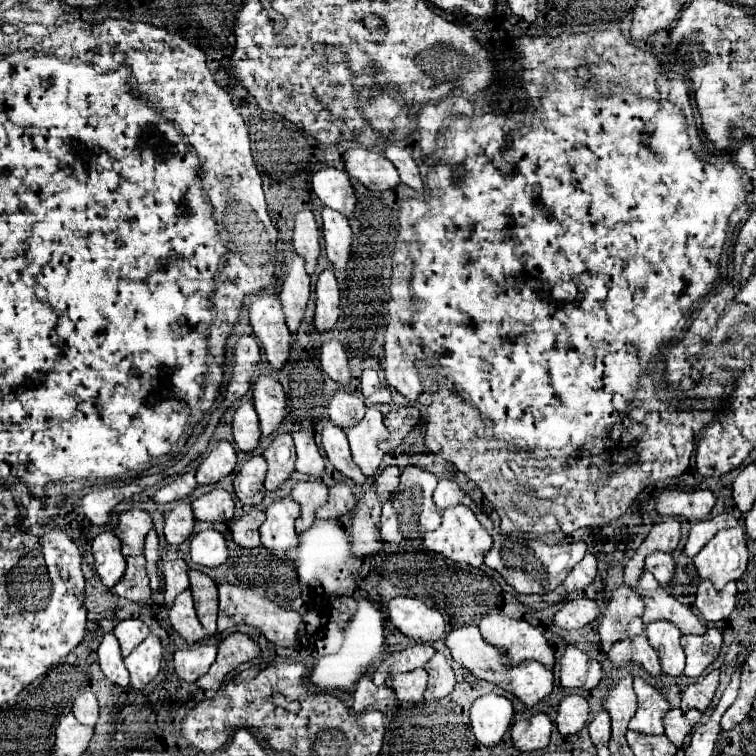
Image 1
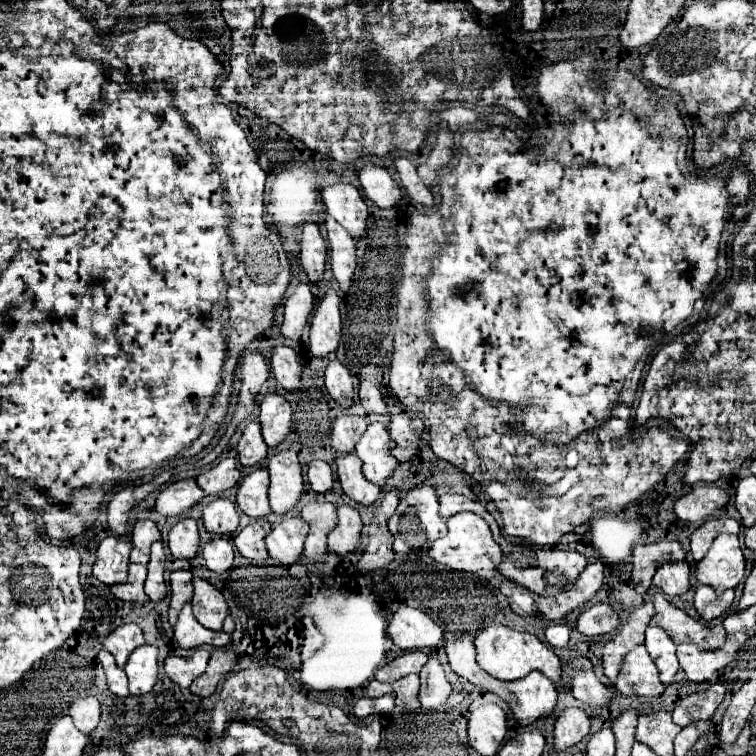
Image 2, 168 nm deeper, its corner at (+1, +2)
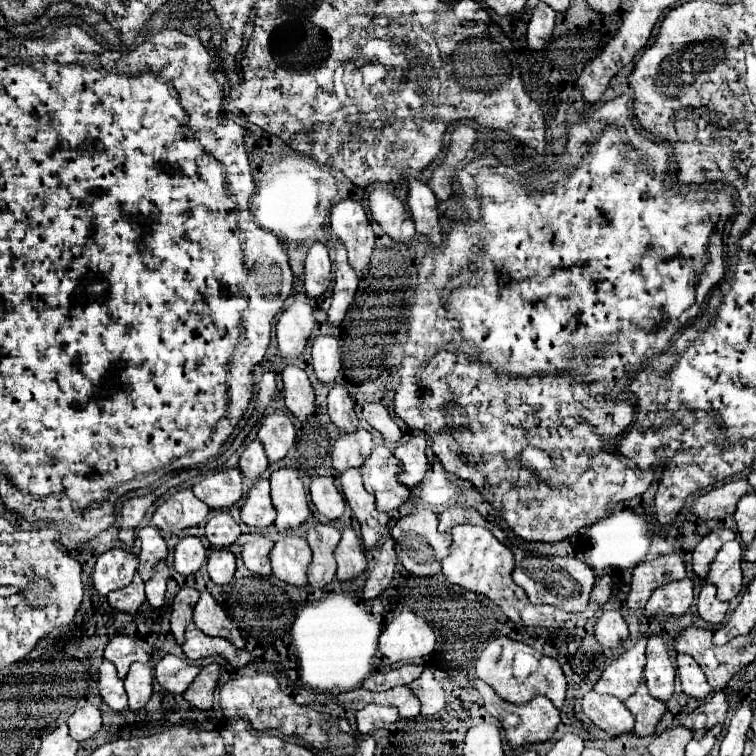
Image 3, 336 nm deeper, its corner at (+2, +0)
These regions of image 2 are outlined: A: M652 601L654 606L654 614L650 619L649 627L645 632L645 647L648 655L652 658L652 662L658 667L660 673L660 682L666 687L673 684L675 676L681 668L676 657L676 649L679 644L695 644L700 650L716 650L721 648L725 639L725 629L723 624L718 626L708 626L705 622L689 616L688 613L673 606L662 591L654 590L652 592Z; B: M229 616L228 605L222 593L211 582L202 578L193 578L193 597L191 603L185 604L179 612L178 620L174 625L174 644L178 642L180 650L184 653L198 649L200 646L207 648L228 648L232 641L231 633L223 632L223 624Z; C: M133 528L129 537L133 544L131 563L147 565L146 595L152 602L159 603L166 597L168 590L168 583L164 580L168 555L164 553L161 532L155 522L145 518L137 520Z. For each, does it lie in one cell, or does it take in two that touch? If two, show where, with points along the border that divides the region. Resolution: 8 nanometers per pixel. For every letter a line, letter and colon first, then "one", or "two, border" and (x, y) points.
A: two, border (649, 626), (659, 626), (676, 645)
B: two, border (191, 602), (192, 613), (205, 627), (222, 630)
C: two, border (160, 541), (157, 540), (151, 544), (147, 565)

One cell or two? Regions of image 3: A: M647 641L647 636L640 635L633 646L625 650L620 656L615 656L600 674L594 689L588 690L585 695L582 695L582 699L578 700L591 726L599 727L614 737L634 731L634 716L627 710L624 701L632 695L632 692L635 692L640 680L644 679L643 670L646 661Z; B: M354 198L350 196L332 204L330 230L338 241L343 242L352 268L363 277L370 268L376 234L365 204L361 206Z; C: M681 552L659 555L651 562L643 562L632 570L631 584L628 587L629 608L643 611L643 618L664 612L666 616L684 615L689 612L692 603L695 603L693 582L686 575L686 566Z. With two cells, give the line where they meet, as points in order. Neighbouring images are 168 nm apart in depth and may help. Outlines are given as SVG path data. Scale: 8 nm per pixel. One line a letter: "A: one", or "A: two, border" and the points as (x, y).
A: two, border (593, 690), (615, 695), (623, 701)
B: one
C: two, border (685, 574), (682, 578), (667, 580), (660, 584), (648, 597), (643, 610)

